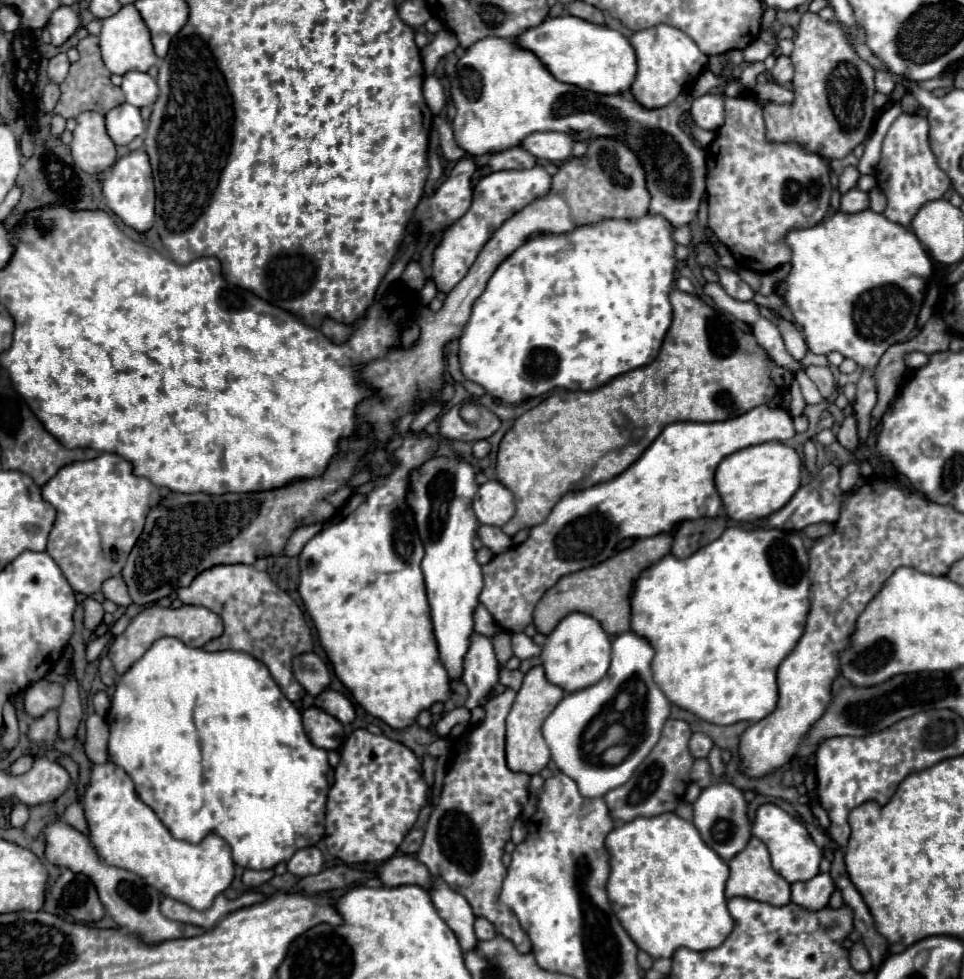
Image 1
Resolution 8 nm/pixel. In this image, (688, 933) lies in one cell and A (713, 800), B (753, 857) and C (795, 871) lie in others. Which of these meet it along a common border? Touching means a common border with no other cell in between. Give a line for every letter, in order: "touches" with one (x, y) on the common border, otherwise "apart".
A: touches (706, 843)
B: touches (727, 880)
C: apart

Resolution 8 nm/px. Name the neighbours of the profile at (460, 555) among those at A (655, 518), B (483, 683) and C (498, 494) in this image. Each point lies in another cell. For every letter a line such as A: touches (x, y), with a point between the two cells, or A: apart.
A: touches (483, 583)
B: touches (465, 654)
C: touches (472, 506)

